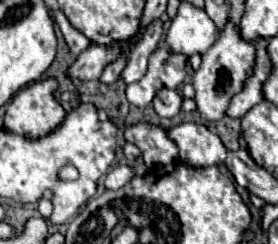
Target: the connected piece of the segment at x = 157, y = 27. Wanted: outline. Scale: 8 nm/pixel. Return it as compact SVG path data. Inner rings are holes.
M152 20L152 24L148 24L144 28L144 34L134 44L134 48L130 52L130 58L128 58L128 64L126 64L124 72L122 72L122 80L126 84L136 82L136 80L140 80L144 76L146 66L148 66L148 56L158 48L158 42L160 42L162 34L164 34L162 20Z

